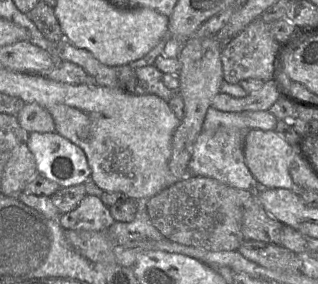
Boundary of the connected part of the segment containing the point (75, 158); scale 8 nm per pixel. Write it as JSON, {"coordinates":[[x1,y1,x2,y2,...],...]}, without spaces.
{"coordinates":[[57,132,28,133,26,143,34,156,38,173,61,188,90,179,91,169,84,151]]}

